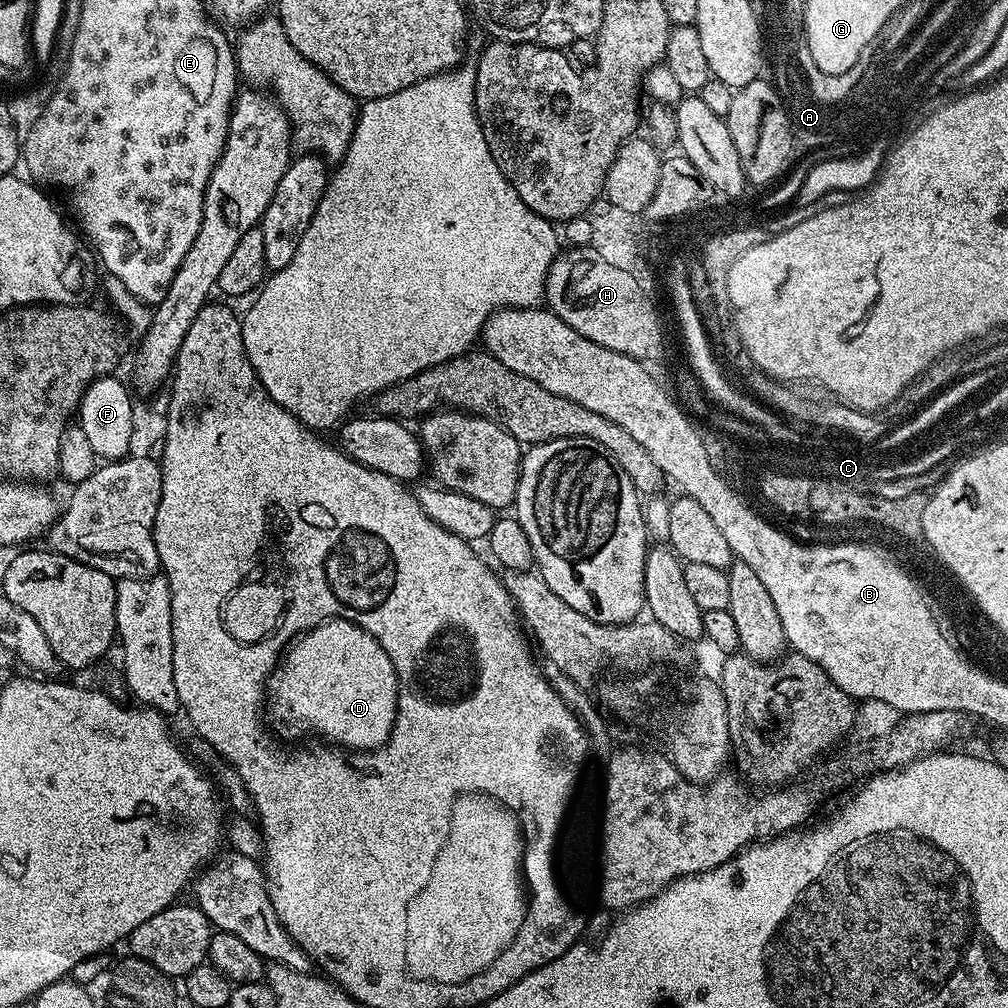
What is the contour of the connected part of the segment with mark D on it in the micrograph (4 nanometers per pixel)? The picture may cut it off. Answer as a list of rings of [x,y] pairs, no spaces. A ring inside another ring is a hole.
[[[325,620],[292,641],[272,674],[268,698],[277,726],[290,734],[312,731],[351,751],[375,751],[388,741],[396,721],[399,679],[390,654],[362,626],[352,620]]]

